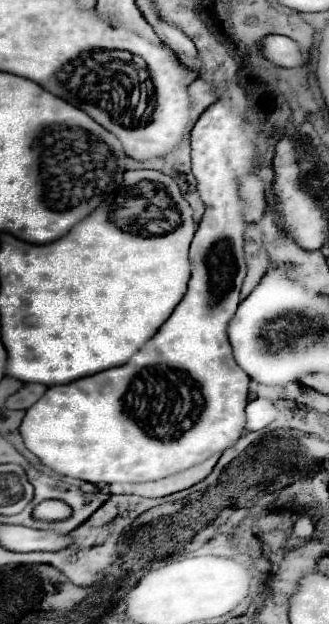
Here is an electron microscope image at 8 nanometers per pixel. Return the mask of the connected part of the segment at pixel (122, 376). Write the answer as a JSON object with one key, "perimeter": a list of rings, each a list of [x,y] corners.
{"perimeter":[[[220,99],[216,103],[212,103],[202,115],[200,119],[196,121],[194,129],[192,129],[192,173],[198,181],[198,193],[206,205],[206,213],[198,225],[198,231],[194,235],[194,241],[192,241],[192,247],[190,247],[190,263],[192,263],[192,279],[188,283],[188,291],[184,295],[184,299],[180,301],[180,305],[174,309],[174,313],[168,317],[168,321],[158,329],[158,333],[150,339],[148,345],[144,345],[138,353],[138,363],[142,363],[142,367],[132,367],[132,361],[122,365],[122,367],[116,367],[116,369],[108,369],[108,371],[102,371],[102,373],[96,373],[96,375],[90,375],[90,377],[82,377],[78,381],[72,381],[72,383],[66,383],[66,385],[52,385],[48,387],[48,391],[42,395],[40,401],[36,401],[28,411],[26,411],[26,417],[20,425],[20,433],[24,437],[24,443],[26,447],[44,463],[48,465],[50,469],[54,469],[56,473],[62,473],[62,475],[68,475],[68,477],[74,477],[74,479],[82,479],[82,481],[88,481],[88,483],[144,483],[144,481],[158,481],[158,479],[164,479],[164,477],[170,477],[174,473],[180,473],[184,469],[190,469],[194,465],[200,465],[202,461],[206,461],[208,457],[216,455],[216,453],[224,453],[226,449],[230,449],[232,445],[236,445],[236,441],[242,437],[244,433],[244,427],[246,427],[246,403],[248,403],[248,385],[250,385],[250,379],[248,375],[236,365],[234,357],[232,357],[232,347],[228,343],[228,337],[226,337],[226,325],[228,321],[232,319],[232,315],[236,313],[236,307],[240,303],[240,287],[242,287],[242,281],[246,277],[246,261],[244,261],[244,235],[246,235],[246,219],[244,219],[244,211],[246,211],[246,201],[240,197],[238,193],[238,183],[244,175],[250,175],[252,169],[254,169],[254,161],[256,161],[256,143],[250,139],[250,131],[248,131],[248,121],[246,119],[240,119],[232,105],[230,105],[230,99]]]}

